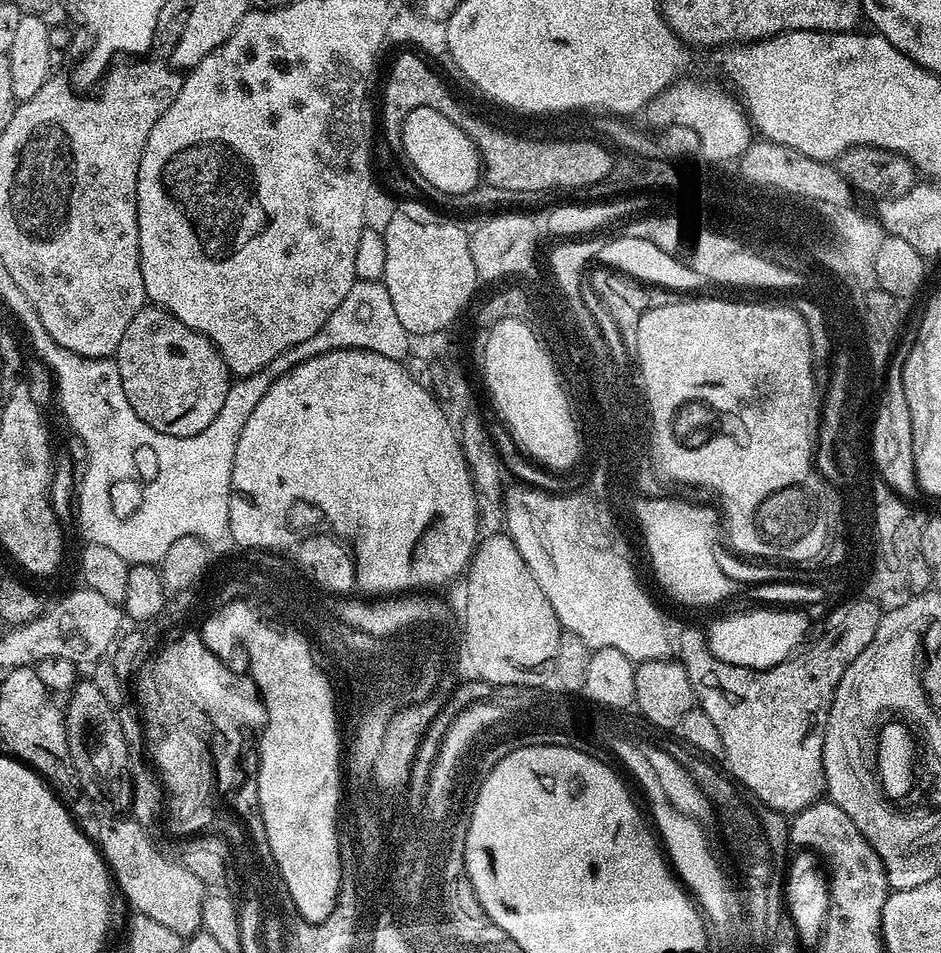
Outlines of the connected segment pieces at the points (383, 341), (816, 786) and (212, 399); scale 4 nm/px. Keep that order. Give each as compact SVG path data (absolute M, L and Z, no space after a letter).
M357 280L350 286L350 294L342 298L338 310L330 314L330 318L314 334L314 338L306 338L306 342L298 342L290 350L286 350L283 359L289 365L301 364L315 356L326 354L330 350L343 348L361 348L382 354L391 360L403 361L408 356L406 340L408 331L398 322L398 314L394 310L394 302L390 302L390 294L378 280Z
M857 599L838 603L831 621L823 629L825 632L812 645L809 643L773 668L748 669L719 661L708 649L707 638L701 629L699 632L696 628L684 628L680 632L680 640L678 636L678 659L690 678L695 703L706 710L722 738L723 763L728 764L731 779L755 799L781 814L798 813L825 795L824 727L828 724L830 706L834 702L838 682L842 682L842 674L846 674L854 658L874 642L882 615L881 608L872 600Z
M146 306L134 314L122 342L118 342L114 363L134 414L162 434L178 438L202 434L226 402L230 373L222 354L164 308Z

